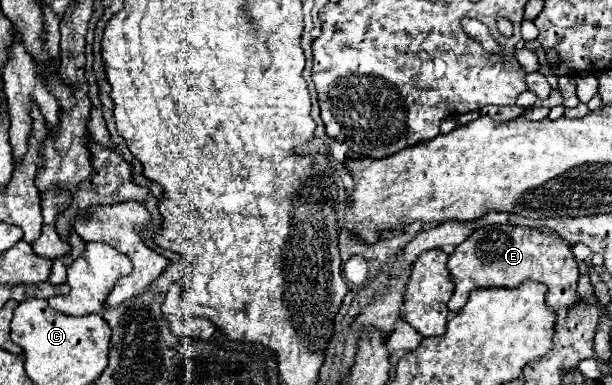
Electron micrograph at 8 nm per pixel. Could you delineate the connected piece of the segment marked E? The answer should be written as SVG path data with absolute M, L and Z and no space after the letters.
M496 224L474 230L472 236L458 244L456 250L448 256L448 270L456 284L454 294L448 302L448 308L454 314L460 312L474 288L516 288L524 280L544 282L548 286L546 304L556 312L578 302L578 264L574 260L572 246L566 240L560 240L560 236L556 236L556 232L552 232L550 228Z

